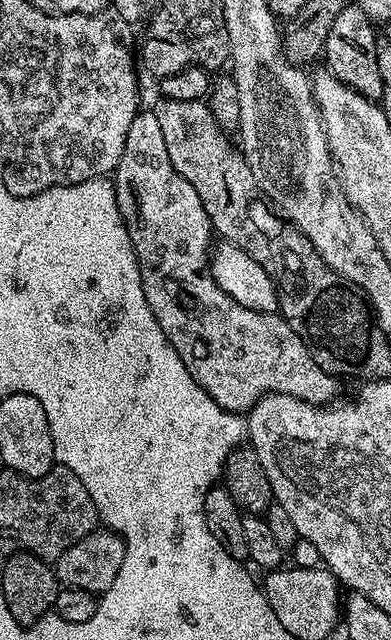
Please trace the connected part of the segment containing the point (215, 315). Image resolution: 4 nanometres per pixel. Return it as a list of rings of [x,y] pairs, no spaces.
[[[138,110],[135,121],[131,121],[127,145],[123,145],[123,157],[119,157],[115,172],[115,186],[119,213],[137,255],[147,305],[155,313],[167,341],[171,341],[179,353],[183,365],[187,365],[191,377],[195,377],[198,385],[224,411],[247,413],[262,395],[286,395],[318,405],[332,404],[338,398],[336,395],[341,391],[342,380],[326,373],[313,360],[299,333],[295,333],[280,314],[247,309],[219,289],[211,270],[210,251],[215,243],[215,232],[207,217],[207,209],[203,209],[199,193],[195,193],[189,182],[179,177],[175,165],[171,165],[159,117],[152,110]]]

